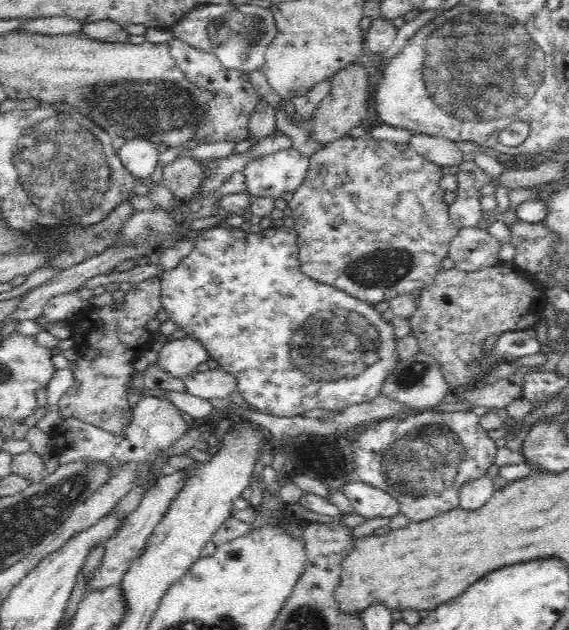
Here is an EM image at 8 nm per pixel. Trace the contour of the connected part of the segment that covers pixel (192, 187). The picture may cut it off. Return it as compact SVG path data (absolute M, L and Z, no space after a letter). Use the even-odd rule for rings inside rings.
M180 156L163 169L162 186L167 187L182 203L192 200L207 177L198 158Z

